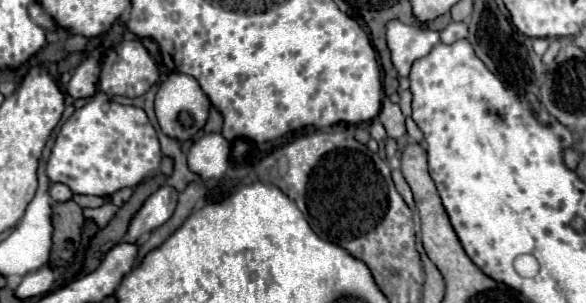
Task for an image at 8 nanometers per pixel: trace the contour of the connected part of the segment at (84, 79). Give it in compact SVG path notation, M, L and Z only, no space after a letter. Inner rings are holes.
M94 49L74 71L72 79L68 81L66 91L78 99L78 97L88 97L96 93L96 83L98 83L98 73L100 73L100 53L102 49Z

